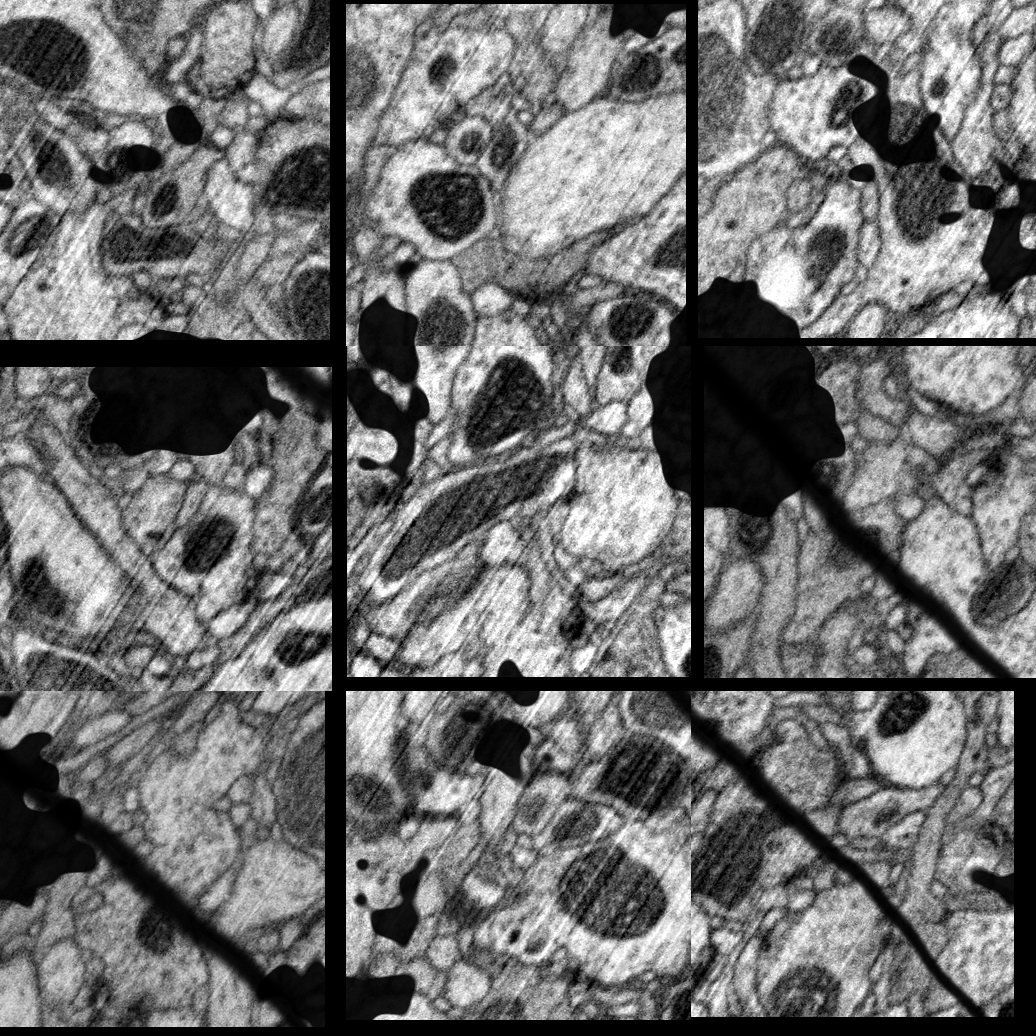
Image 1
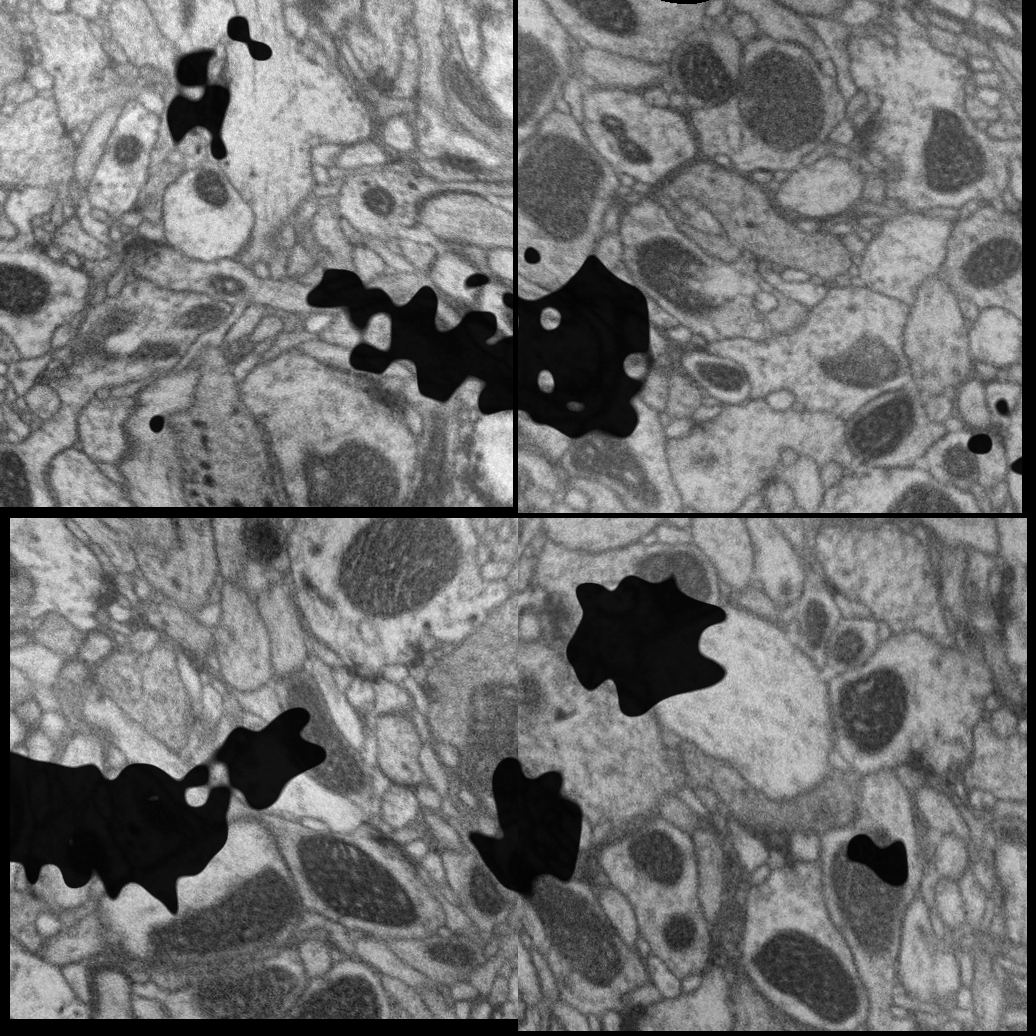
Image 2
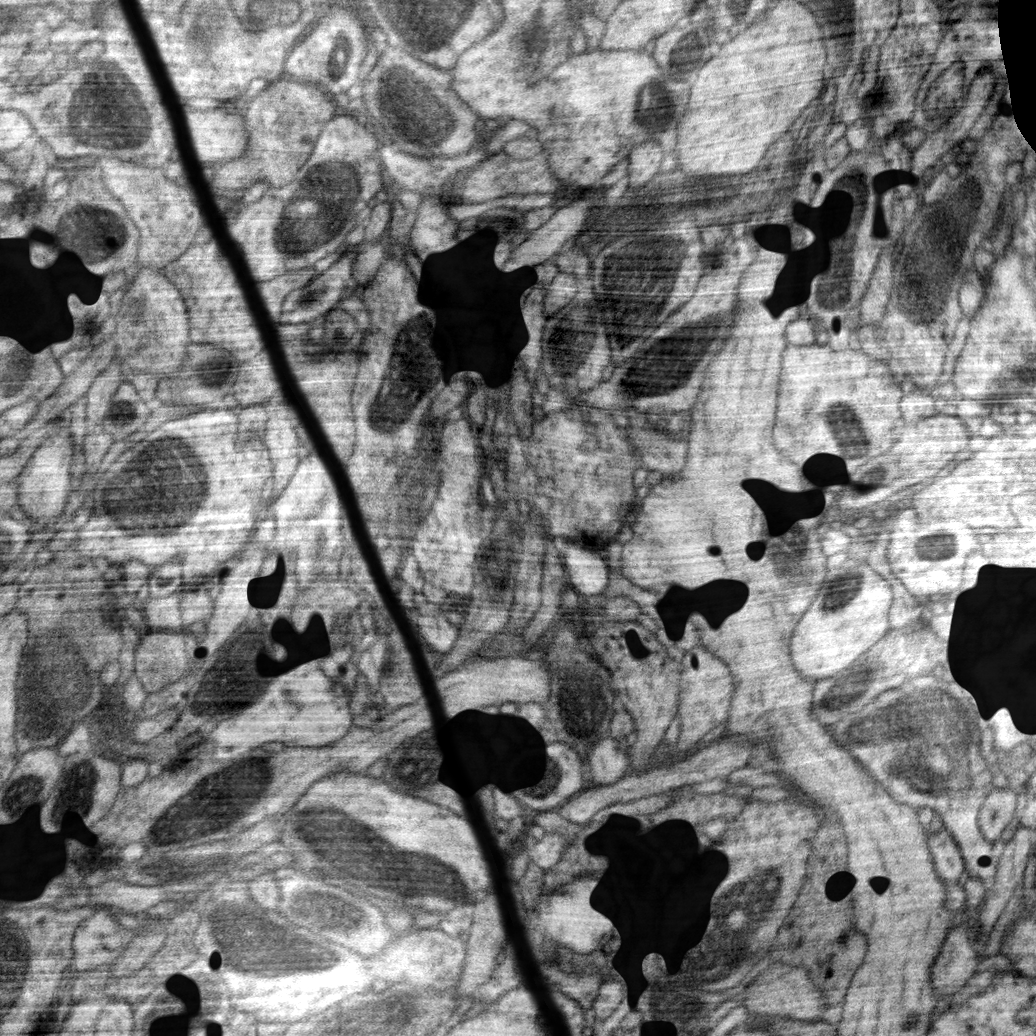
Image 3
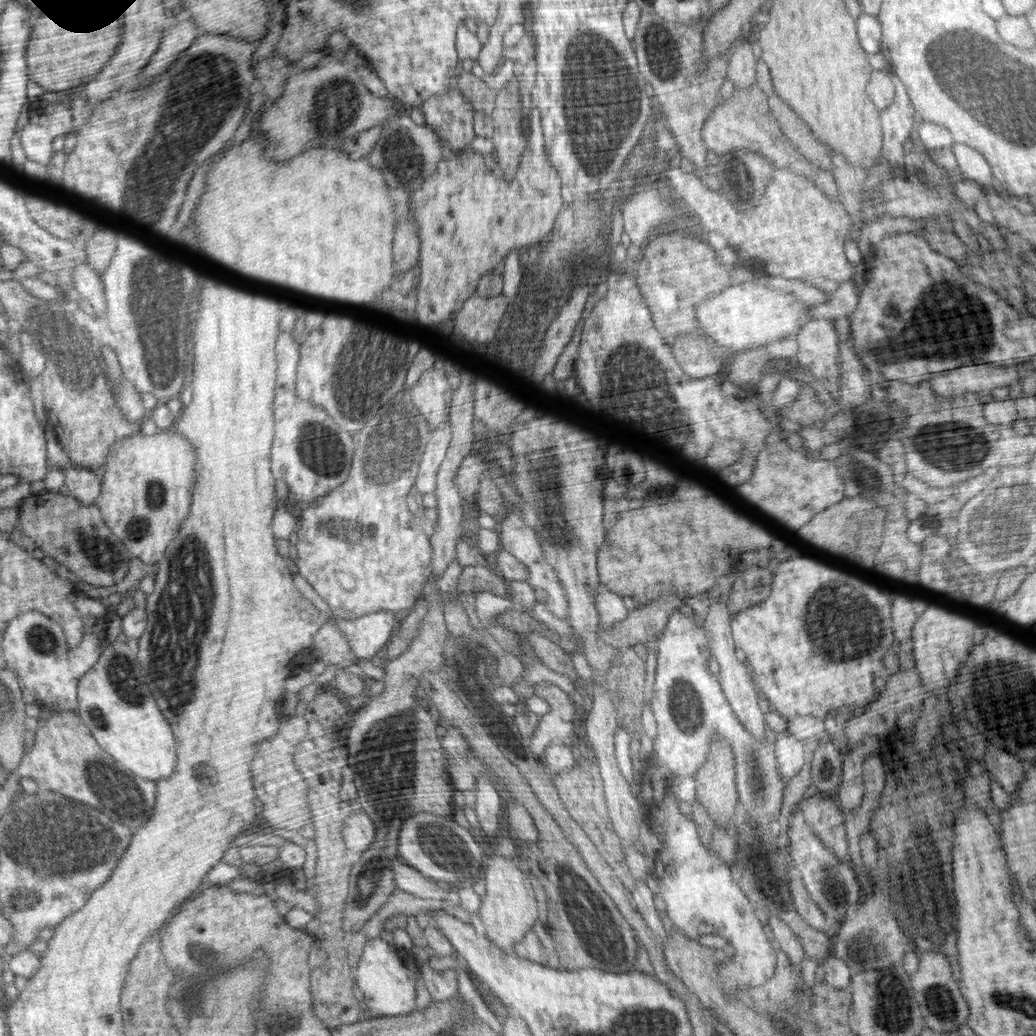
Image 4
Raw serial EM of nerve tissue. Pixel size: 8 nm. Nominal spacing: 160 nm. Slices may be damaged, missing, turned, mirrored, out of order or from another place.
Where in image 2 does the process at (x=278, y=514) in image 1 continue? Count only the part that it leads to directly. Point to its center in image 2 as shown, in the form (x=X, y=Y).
(x=58, y=634)

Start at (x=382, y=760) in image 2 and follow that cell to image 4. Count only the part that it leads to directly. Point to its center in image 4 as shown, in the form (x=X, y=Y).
(x=829, y=820)

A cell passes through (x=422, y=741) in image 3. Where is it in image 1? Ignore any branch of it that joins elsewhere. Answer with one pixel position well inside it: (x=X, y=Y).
(x=149, y=516)

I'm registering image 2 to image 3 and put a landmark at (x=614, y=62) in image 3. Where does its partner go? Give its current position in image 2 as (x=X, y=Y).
(x=931, y=636)

